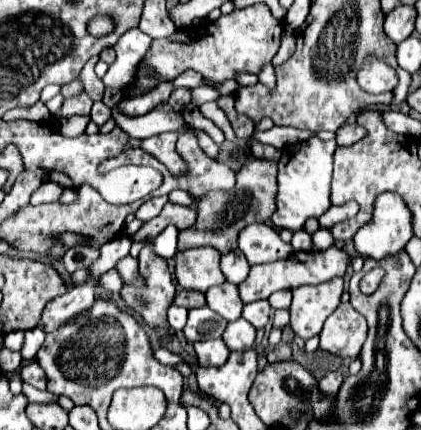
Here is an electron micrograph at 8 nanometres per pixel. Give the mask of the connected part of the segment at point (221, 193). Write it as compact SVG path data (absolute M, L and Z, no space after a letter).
M249 160L237 172L237 184L233 190L211 190L201 200L197 200L197 220L195 226L187 230L179 230L179 244L177 252L185 248L197 246L213 246L221 254L227 254L237 248L239 230L253 222L267 222L271 212L275 212L275 190L277 190L277 164L275 162L261 162Z

